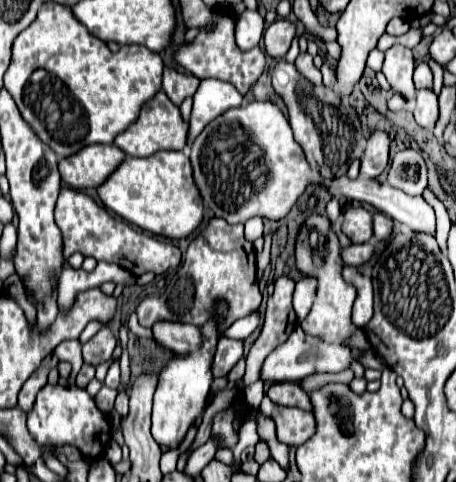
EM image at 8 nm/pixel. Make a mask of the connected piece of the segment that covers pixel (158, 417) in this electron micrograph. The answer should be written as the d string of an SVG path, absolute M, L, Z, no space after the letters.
M219 304L217 306L217 318L205 326L201 326L203 330L203 336L205 336L205 346L199 354L187 354L183 358L171 358L161 374L159 374L159 386L155 390L155 402L153 402L153 428L151 428L151 434L155 438L157 444L169 448L169 450L177 450L189 428L199 420L199 416L203 414L205 410L205 401L207 400L207 394L209 394L209 388L211 388L211 358L215 354L215 342L219 340L219 332L217 332L217 320L221 318L225 306Z

